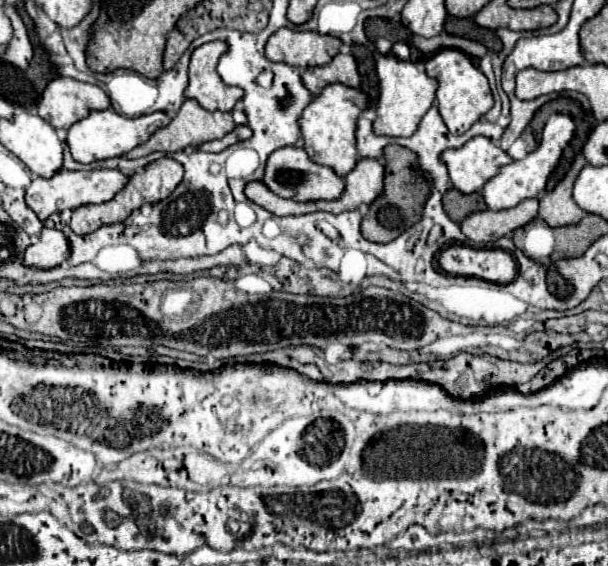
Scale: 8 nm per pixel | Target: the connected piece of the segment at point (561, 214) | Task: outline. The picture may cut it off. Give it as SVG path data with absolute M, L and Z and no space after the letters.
M576 155L576 161L568 169L566 177L556 185L554 191L546 193L542 197L542 207L538 211L538 217L544 219L550 227L564 227L564 225L576 225L582 221L586 211L582 211L576 201L572 199L572 187L578 179L578 173L588 165L588 161L582 155Z

